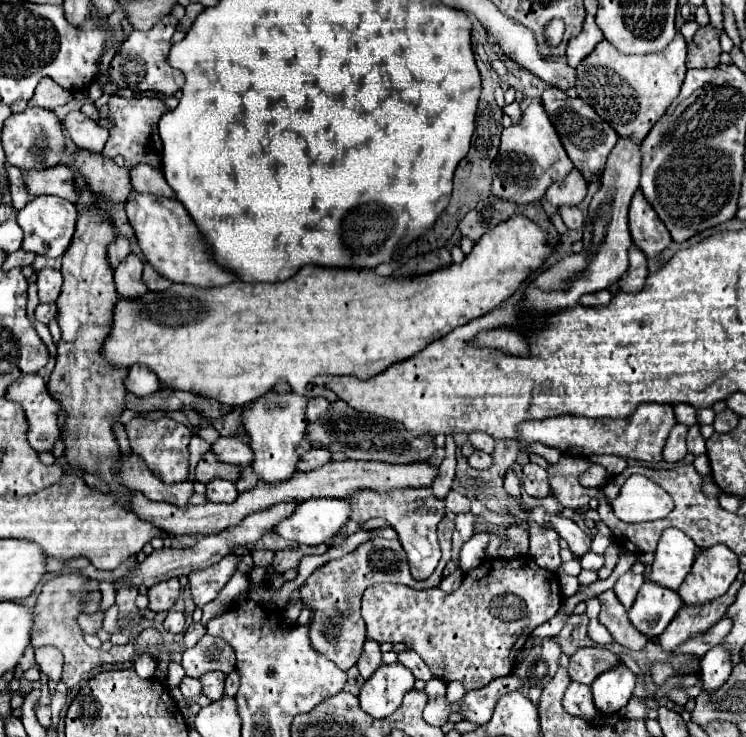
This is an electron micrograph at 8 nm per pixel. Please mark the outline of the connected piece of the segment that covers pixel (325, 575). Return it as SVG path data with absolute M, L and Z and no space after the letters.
M444 517L440 521L442 559L440 559L436 571L426 581L412 579L412 575L408 571L404 549L398 543L398 539L380 539L380 537L362 543L350 555L346 555L342 559L336 559L336 561L330 561L322 569L314 571L304 581L304 585L300 587L302 601L312 611L312 619L310 619L310 625L308 625L312 647L318 653L326 655L328 659L332 659L332 663L336 663L336 667L340 667L342 671L348 671L352 665L356 665L356 661L362 653L362 645L366 641L366 625L364 625L364 619L360 615L360 601L362 601L362 595L364 595L366 587L376 585L376 583L404 583L412 589L438 587L440 579L442 579L442 569L450 561L452 531L454 531L454 521Z

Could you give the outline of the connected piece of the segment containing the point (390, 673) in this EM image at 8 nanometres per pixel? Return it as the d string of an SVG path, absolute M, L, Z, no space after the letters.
M400 663L382 665L374 675L362 685L358 701L360 707L374 719L382 719L392 715L400 703L404 693L414 687L414 675Z

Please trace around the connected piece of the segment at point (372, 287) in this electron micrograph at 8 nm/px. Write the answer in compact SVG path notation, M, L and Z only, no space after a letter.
M514 215L506 219L506 223L500 223L500 227L486 231L462 263L452 263L452 267L432 271L432 275L420 275L420 279L394 279L380 277L374 271L306 265L282 283L234 281L210 289L172 285L160 293L148 291L134 301L118 301L112 333L104 343L104 359L124 367L144 363L152 367L158 379L170 389L212 397L232 407L242 407L268 393L278 379L288 381L294 393L304 393L310 381L324 375L350 375L366 381L384 373L390 365L410 359L456 327L498 307L512 297L554 251L556 247L548 243L548 235L544 235L540 225L532 223L526 215Z

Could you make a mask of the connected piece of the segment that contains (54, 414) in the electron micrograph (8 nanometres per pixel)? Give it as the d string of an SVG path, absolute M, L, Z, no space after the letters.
M24 375L8 389L6 397L22 405L28 419L28 443L38 451L52 451L54 443L60 439L58 429L58 411L56 403L46 389L46 383L40 375Z

